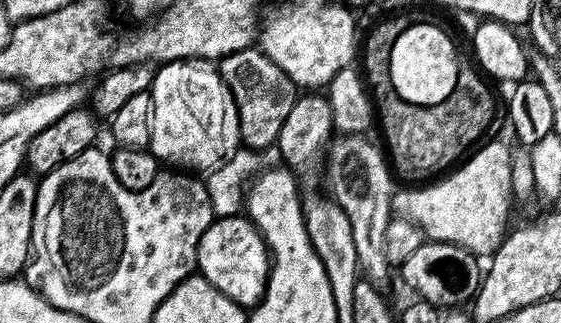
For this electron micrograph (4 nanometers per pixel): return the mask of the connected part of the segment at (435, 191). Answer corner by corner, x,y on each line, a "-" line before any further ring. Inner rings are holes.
500,141
483,145
447,175
423,187
404,187
401,193
400,190
393,192
393,210
424,230
425,238
461,245
463,249
477,255
495,253
506,236
509,228
508,212
514,204
510,183
512,149
-
424,187
425,189
420,189

